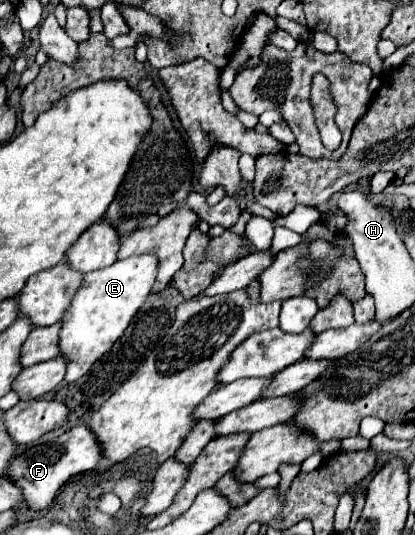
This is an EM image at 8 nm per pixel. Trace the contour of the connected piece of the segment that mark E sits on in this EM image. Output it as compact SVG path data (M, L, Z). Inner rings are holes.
M140 254L116 260L112 266L88 272L84 276L82 288L76 292L66 316L62 318L60 348L62 356L68 358L64 378L67 383L76 382L80 376L84 376L90 370L90 366L104 352L108 352L114 346L114 342L124 334L136 312L142 308L144 300L152 294L152 286L158 274L156 266L158 266L156 256Z

